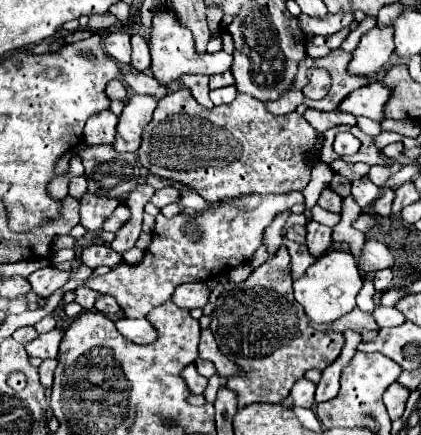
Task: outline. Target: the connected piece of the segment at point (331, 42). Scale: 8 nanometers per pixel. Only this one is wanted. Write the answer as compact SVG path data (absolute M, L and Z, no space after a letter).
M342 29L340 33L334 33L334 35L328 35L328 37L310 37L308 41L312 45L320 45L320 47L328 47L328 49L338 49L348 33L350 33L350 29Z

